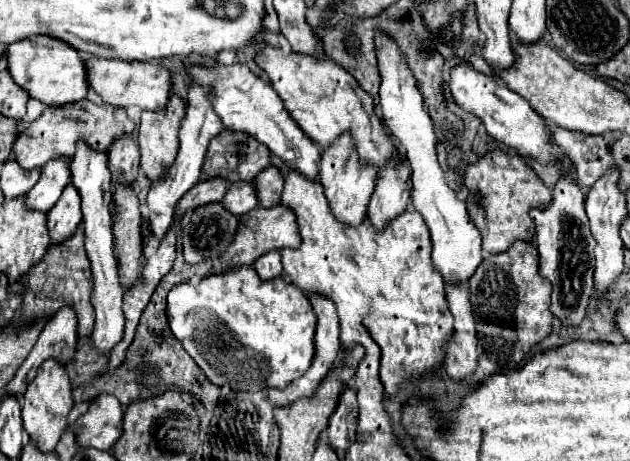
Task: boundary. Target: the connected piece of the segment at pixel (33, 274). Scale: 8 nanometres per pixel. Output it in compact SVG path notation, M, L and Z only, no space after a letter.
M80 222L76 232L66 238L60 244L52 244L44 258L30 268L30 272L24 276L24 282L18 284L20 290L24 292L24 302L22 302L22 318L20 322L32 320L32 318L48 318L52 316L58 308L70 304L76 314L78 314L78 334L88 336L94 326L94 308L90 302L92 294L92 276L90 276L90 262L84 250L84 224Z

